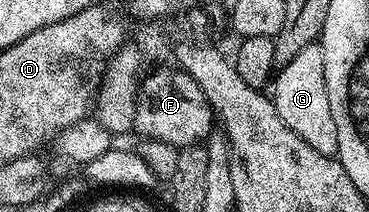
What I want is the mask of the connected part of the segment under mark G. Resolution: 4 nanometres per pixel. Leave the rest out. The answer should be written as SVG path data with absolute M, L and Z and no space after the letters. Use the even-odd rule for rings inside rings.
M319 42L306 45L292 61L275 72L270 98L276 106L278 117L282 117L284 124L294 129L294 133L298 133L306 145L318 149L318 153L323 155L336 155L338 129L334 125L334 113L330 113L330 97L326 93L324 76L324 51Z

